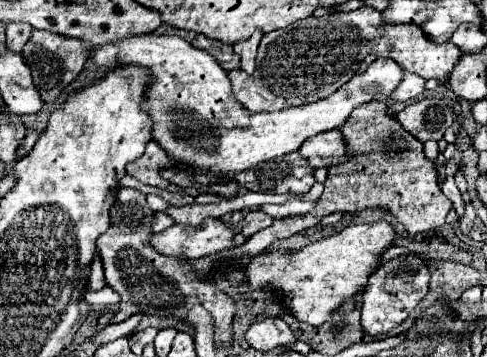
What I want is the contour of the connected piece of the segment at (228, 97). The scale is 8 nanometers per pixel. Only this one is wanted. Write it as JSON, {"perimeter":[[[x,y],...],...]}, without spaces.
{"perimeter":[[[156,33],[128,35],[112,43],[90,47],[90,57],[98,71],[112,71],[114,67],[120,67],[120,65],[140,65],[142,69],[148,71],[152,81],[146,87],[146,95],[142,99],[142,111],[150,115],[152,131],[154,131],[152,139],[166,151],[170,161],[182,163],[188,169],[192,167],[194,171],[204,171],[204,173],[240,173],[256,167],[262,161],[270,161],[286,153],[298,151],[302,141],[306,141],[308,137],[318,135],[322,131],[338,129],[344,123],[344,119],[348,119],[354,107],[370,101],[388,101],[390,91],[394,91],[404,77],[404,67],[400,67],[392,59],[378,57],[368,65],[368,69],[362,75],[354,75],[346,85],[342,85],[336,93],[332,93],[326,99],[314,101],[310,105],[272,111],[272,113],[250,113],[236,99],[230,79],[226,77],[226,71],[212,59],[212,55],[192,47],[182,37],[156,35]]]}

